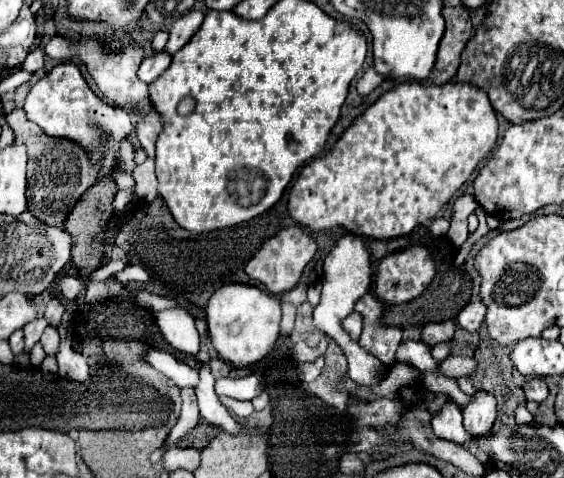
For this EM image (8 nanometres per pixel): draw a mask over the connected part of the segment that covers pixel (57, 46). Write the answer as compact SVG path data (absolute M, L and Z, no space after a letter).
M54 36L44 52L50 56L50 58L56 58L56 60L66 60L66 58L82 58L88 66L88 72L92 74L92 78L96 80L100 92L112 100L116 106L120 108L132 108L134 104L140 104L142 100L148 100L148 84L140 82L138 76L136 76L136 70L142 62L142 50L138 46L128 46L126 50L122 52L116 52L116 54L108 54L104 50L102 44L94 42L94 40L68 40L68 38L62 38L62 36Z

